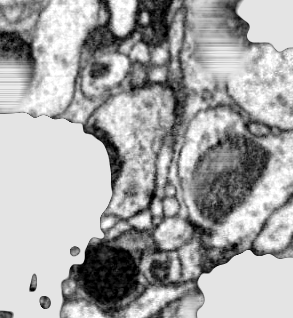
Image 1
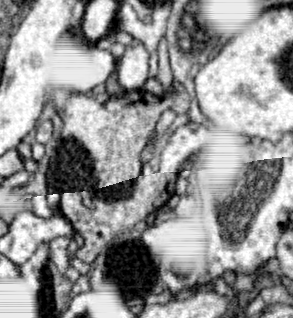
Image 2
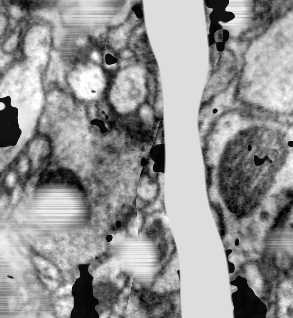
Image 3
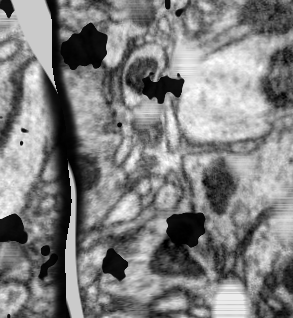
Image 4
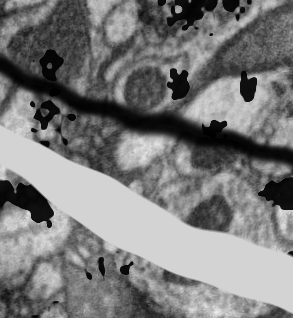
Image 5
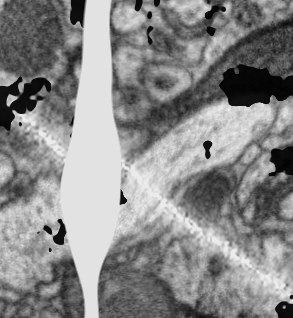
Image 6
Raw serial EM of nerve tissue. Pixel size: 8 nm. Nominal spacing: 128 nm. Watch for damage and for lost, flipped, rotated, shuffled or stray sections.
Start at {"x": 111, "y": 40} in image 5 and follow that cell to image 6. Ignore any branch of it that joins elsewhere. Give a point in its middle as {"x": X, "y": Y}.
{"x": 126, "y": 18}

